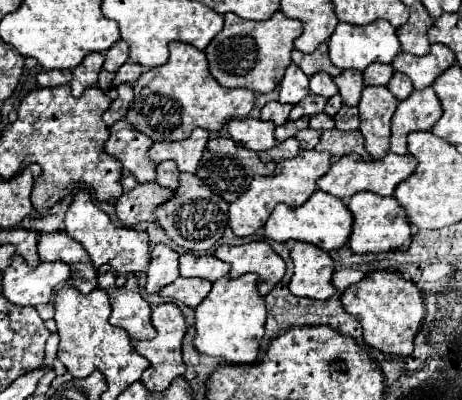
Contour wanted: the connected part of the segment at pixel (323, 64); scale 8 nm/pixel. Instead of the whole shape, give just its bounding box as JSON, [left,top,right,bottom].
[291,42,341,76]

